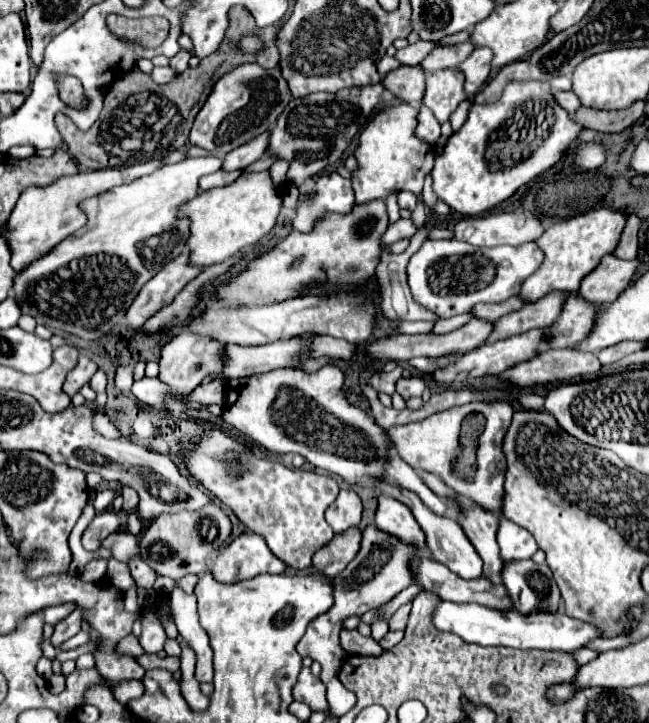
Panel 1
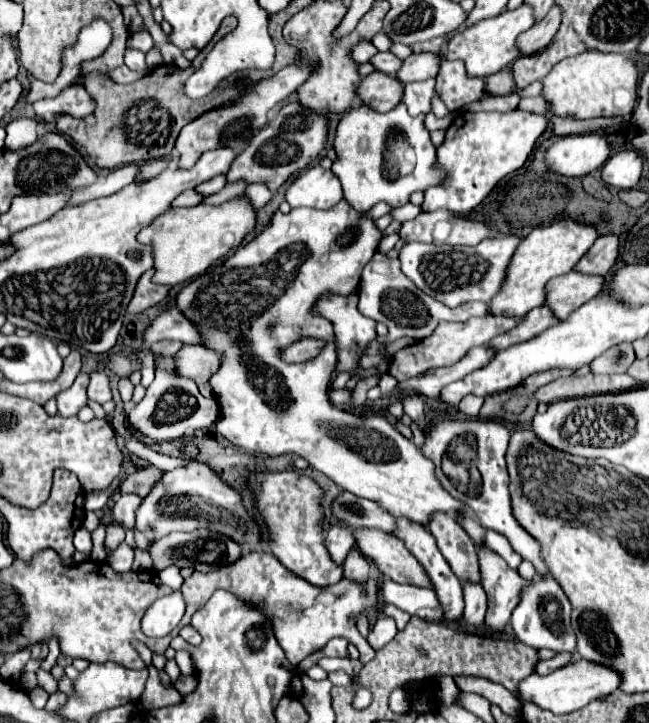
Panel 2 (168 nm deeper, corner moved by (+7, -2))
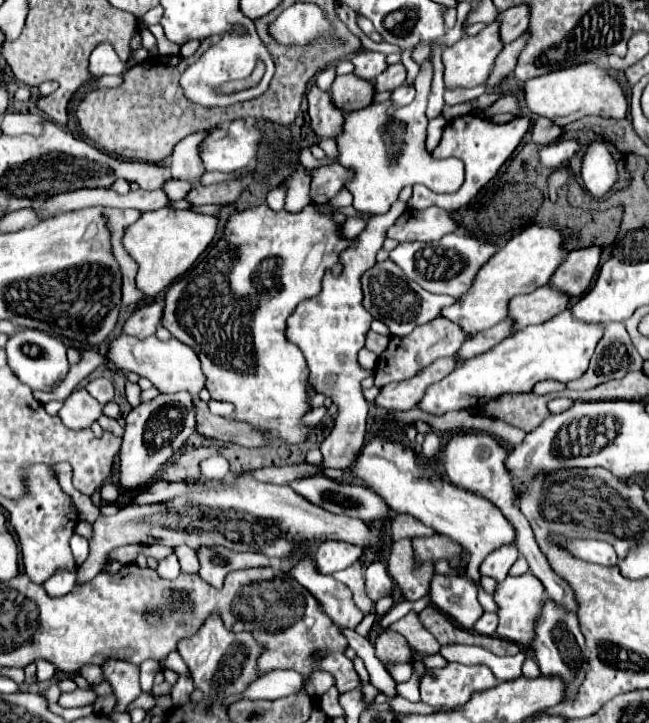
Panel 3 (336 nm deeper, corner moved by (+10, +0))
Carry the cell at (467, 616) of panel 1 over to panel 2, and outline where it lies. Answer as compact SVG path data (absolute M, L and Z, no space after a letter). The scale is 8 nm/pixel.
M383 581L379 585L379 593L385 603L391 603L409 615L419 615L425 621L445 621L441 605L433 595L433 589L401 585L395 581Z

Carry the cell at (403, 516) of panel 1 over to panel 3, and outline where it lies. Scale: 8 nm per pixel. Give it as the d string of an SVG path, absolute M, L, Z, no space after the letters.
M434 573L430 581L428 597L446 615L450 615L464 629L472 629L474 621L482 615L482 607L476 599L476 585L466 577Z

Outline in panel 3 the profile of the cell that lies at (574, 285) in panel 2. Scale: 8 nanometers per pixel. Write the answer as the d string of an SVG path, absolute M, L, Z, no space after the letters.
M544 285L538 287L534 293L514 297L514 301L510 301L510 319L514 319L516 329L528 325L540 325L550 317L558 315L568 305L570 305L568 293Z

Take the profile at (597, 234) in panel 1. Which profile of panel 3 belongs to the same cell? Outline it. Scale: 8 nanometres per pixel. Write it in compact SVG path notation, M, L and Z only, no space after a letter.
M530 225L514 235L478 273L472 293L458 299L458 305L446 307L442 315L458 323L468 333L480 333L494 327L498 321L508 317L508 303L520 293L532 293L538 285L546 285L554 271L564 263L568 251L564 249L564 235L554 227Z

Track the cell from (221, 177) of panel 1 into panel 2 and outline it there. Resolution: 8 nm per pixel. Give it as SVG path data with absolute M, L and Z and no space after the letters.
M189 189L189 191L183 191L181 195L177 195L171 203L171 207L193 207L193 205L199 205L201 203L201 195L195 191L195 189Z

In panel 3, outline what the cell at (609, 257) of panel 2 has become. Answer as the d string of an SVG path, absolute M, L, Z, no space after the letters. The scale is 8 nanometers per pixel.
M586 247L570 251L566 261L558 267L554 277L550 279L550 285L556 289L562 289L564 293L570 293L572 297L580 297L592 283L598 263L600 263L602 249L600 247Z

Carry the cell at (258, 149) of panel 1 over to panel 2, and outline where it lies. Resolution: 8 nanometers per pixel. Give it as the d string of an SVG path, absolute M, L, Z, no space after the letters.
M219 175L219 177L213 177L211 181L205 181L205 183L197 185L197 193L209 197L213 193L219 193L223 187L225 187L225 175Z

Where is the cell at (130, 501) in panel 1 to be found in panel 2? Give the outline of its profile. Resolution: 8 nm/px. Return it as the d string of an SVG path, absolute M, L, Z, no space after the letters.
M147 467L147 469L141 469L133 475L129 475L123 483L121 483L121 493L139 493L139 495L147 495L155 483L159 483L163 479L163 469L157 469L157 467Z

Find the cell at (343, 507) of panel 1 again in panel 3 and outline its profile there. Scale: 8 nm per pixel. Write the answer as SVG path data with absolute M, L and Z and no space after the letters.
M322 541L316 549L316 567L324 575L332 575L350 567L354 561L360 559L364 551L356 545L342 543L342 541Z

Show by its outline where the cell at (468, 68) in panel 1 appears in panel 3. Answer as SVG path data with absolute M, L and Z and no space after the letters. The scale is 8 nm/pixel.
M478 85L478 87L472 87L472 89L462 89L462 87L446 89L446 93L444 93L444 101L446 101L448 105L458 105L458 103L466 103L466 101L478 99L484 91L486 91L484 85Z

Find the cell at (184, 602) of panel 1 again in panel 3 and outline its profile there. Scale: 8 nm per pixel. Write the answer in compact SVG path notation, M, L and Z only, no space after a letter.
M175 553L160 559L160 565L158 565L158 575L160 577L173 580L176 579L181 573L181 567L178 558Z

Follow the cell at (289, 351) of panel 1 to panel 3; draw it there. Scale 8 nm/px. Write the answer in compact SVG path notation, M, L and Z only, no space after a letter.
M120 335L108 351L108 359L116 363L122 371L134 371L140 377L146 377L152 381L152 385L162 391L162 393L176 393L176 391L190 391L192 395L198 395L200 389L204 387L202 383L202 369L200 369L200 359L196 353L180 343L178 339L170 341L160 341L158 337L148 337L146 341L138 341L136 337L130 335Z

